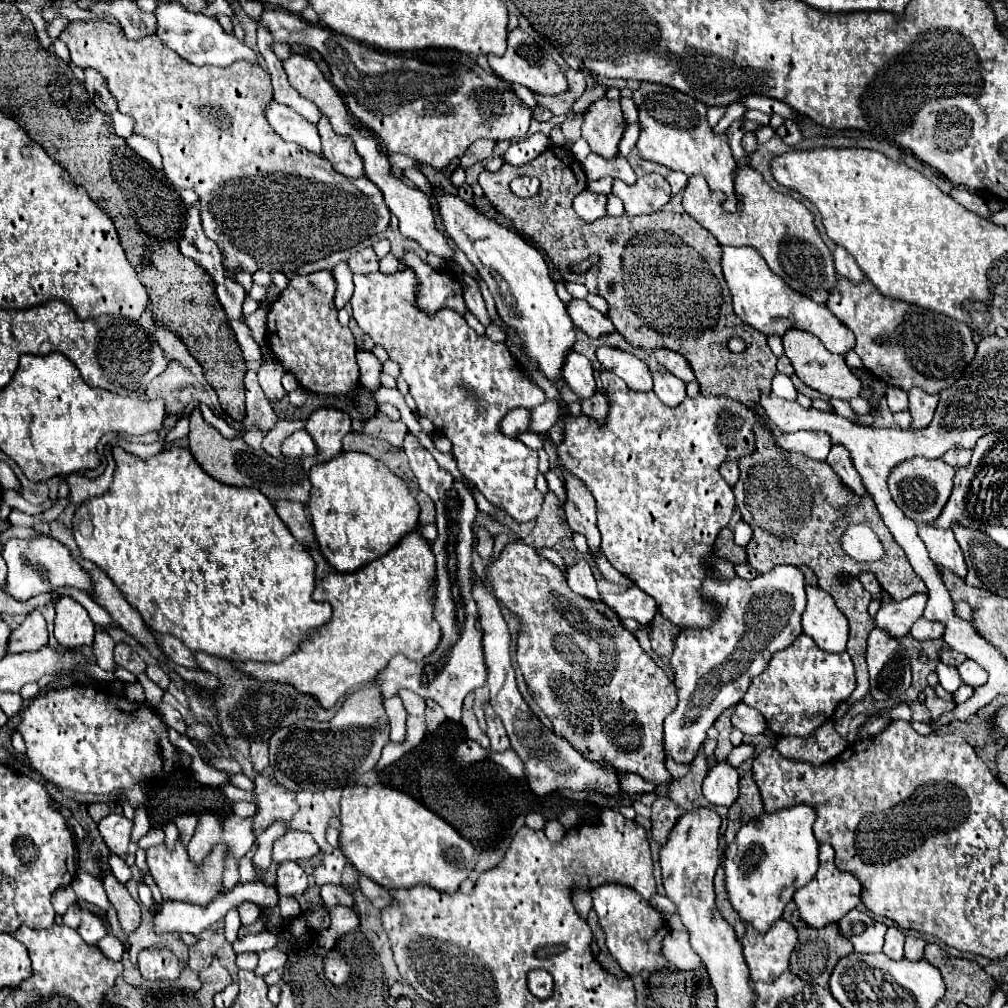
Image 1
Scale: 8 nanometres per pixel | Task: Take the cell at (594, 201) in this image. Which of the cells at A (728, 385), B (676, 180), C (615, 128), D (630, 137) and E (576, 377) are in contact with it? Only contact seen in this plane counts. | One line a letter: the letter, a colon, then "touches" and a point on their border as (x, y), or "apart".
A: touches (579, 215)
B: apart
C: apart
D: apart
E: apart

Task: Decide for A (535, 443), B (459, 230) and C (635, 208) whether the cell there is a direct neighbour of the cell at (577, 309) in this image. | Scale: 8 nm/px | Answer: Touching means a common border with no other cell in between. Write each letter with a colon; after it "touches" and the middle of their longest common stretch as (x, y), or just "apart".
A: apart
B: touches (569, 317)
C: apart

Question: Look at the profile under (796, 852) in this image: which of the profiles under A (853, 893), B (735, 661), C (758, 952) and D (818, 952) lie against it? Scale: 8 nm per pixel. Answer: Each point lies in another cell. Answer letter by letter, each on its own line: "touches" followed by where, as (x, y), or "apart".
A: touches (813, 877)
B: apart
C: touches (760, 930)
D: touches (785, 907)

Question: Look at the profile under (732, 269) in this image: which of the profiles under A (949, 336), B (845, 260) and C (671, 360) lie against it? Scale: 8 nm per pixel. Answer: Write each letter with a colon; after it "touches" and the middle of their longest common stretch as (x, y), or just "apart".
A: touches (843, 324)
B: apart
C: apart

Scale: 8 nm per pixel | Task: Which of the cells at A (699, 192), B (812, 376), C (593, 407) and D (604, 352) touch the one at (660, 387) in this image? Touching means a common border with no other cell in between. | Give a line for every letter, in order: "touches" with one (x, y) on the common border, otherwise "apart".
A: apart
B: apart
C: apart
D: touches (652, 380)

